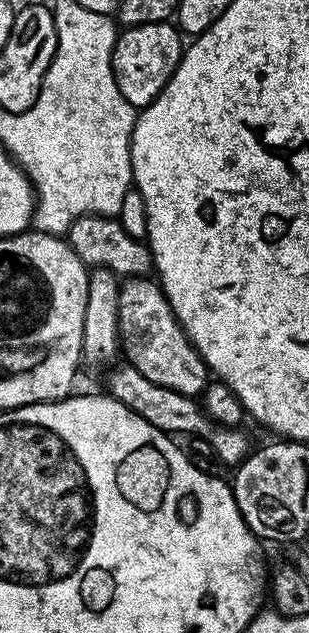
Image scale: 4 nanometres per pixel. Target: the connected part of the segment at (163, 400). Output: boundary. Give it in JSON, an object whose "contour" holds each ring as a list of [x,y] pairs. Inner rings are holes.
{"contour":[[[129,364],[123,365],[123,370],[114,370],[110,374],[109,397],[115,398],[120,404],[124,404],[136,416],[148,420],[156,428],[166,431],[171,436],[178,434],[195,434],[198,438],[203,438],[212,449],[218,453],[217,461],[229,468],[237,468],[246,455],[252,449],[252,443],[248,435],[237,425],[215,424],[206,419],[206,414],[197,406],[195,399],[188,394],[181,394],[172,388],[164,388],[160,384],[152,384],[148,376],[136,372],[136,368]]]}

